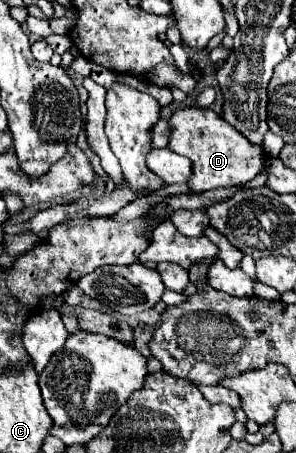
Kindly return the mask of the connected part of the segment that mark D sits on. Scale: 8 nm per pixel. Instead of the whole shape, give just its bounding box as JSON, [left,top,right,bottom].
[169,107,263,193]

